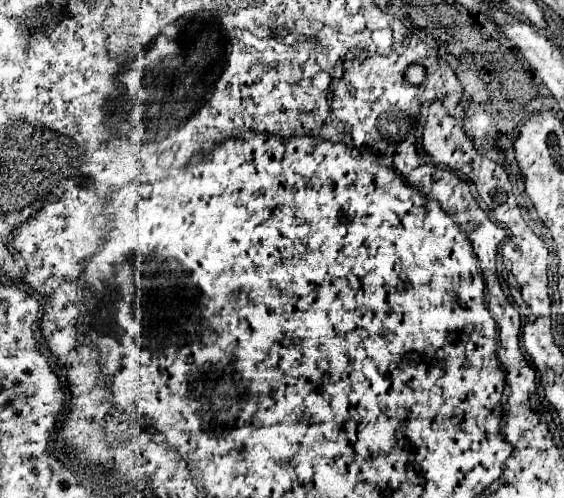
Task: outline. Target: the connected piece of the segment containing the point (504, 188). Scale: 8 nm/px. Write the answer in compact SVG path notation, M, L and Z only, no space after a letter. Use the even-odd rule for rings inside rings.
M436 105L430 107L430 113L428 113L428 121L424 125L424 135L422 135L422 145L424 145L424 151L442 167L448 167L448 163L454 163L454 169L464 175L466 179L470 179L480 193L480 199L484 193L488 191L494 191L498 195L492 195L492 207L488 207L490 211L494 211L494 217L498 217L500 221L506 219L506 215L518 207L516 205L516 199L514 199L514 193L512 193L512 183L510 183L510 177L506 173L506 169L496 163L496 161L490 161L486 157L482 157L474 145L472 145L472 139L466 137L464 133L464 125L460 119L454 119L450 115L444 115ZM506 197L512 197L512 199L506 199Z

